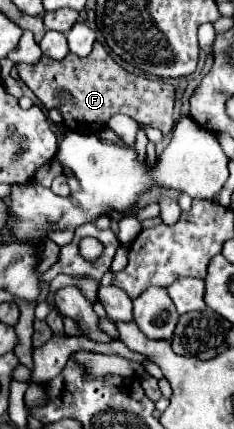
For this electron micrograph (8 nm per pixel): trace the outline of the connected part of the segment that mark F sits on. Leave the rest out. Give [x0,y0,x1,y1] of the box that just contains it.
[17,43,175,137]

